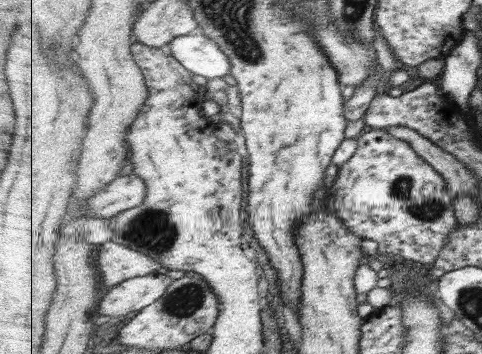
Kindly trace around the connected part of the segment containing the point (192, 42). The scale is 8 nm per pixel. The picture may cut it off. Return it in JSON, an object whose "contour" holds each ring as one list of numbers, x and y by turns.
{"contour":[[200,32,174,38,167,49,187,70,207,80,223,78,231,72,228,54,211,37]]}

